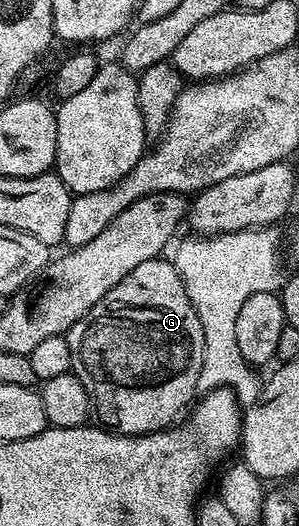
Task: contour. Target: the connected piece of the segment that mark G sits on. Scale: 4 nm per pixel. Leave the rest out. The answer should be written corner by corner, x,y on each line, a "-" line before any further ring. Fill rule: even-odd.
156,258
149,262
141,262
133,274
129,274
97,306
93,306
88,314
85,314
66,333
70,346
71,369
78,380
85,386
86,393
90,396
92,417
98,425
119,433
120,436
144,436
146,432
161,432
164,428
170,428
176,423
179,411
190,405
197,396
197,378
201,374
201,362
203,361
203,335
201,334
201,318
197,318
197,310
193,310
193,302
189,302
189,294
181,282
181,274
177,274
174,263
167,258
-
99,368
103,368
103,384
99,384

